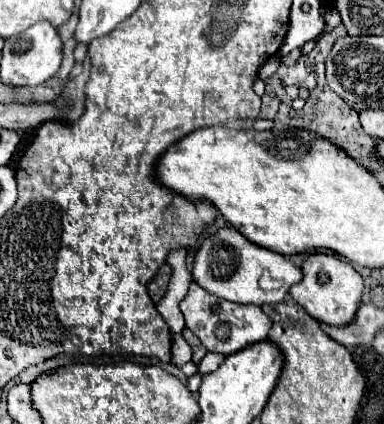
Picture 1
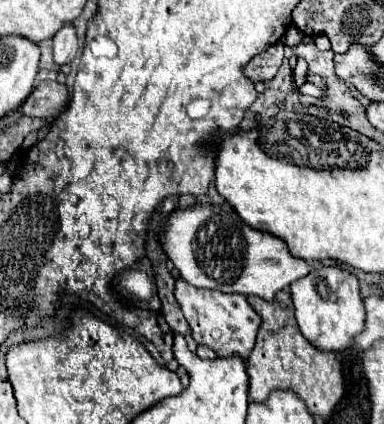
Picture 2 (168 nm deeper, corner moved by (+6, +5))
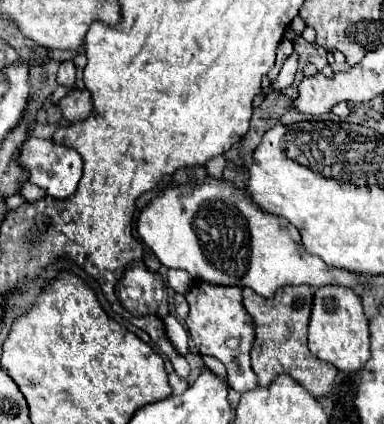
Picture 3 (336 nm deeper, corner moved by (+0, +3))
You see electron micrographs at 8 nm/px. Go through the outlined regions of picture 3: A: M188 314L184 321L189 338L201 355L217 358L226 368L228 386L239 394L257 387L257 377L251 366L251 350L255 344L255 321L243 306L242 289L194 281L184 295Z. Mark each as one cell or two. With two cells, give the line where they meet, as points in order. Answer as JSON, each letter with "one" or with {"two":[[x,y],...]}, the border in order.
{"A":"one"}

